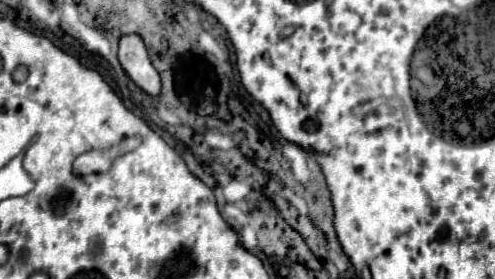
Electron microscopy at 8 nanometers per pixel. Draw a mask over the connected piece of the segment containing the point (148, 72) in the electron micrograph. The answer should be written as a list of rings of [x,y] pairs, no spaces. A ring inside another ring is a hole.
[[[126,34],[120,38],[120,50],[118,60],[126,74],[150,96],[160,94],[160,76],[154,70],[148,50],[138,34]]]

